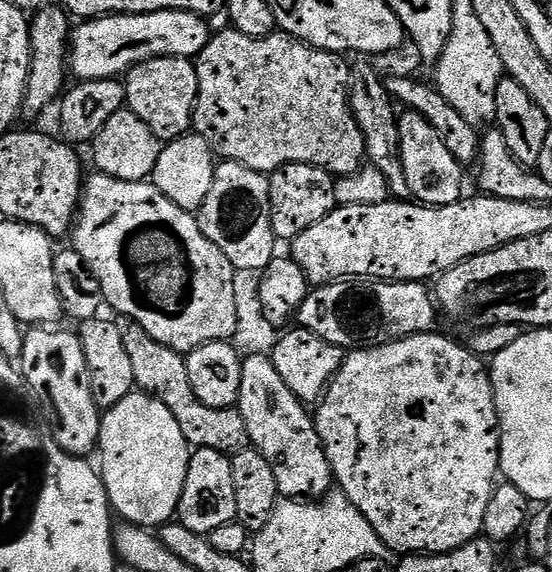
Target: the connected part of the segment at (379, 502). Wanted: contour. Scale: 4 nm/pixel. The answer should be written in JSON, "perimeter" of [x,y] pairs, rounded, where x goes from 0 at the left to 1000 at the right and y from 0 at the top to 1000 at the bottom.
{"perimeter":[[[797,582],[750,586],[726,596],[712,596],[688,607],[654,607],[638,612],[621,629],[621,642],[601,663],[587,684],[578,720],[569,720],[571,748],[582,764],[585,781],[592,787],[592,804],[600,829],[612,857],[647,883],[647,890],[676,918],[683,939],[697,946],[710,967],[772,967],[803,970],[824,963],[853,944],[870,941],[879,890],[886,885],[886,869],[893,846],[906,836],[904,820],[904,724],[897,706],[897,689],[889,671],[889,652],[884,636],[853,612],[851,605],[822,600]]]}

